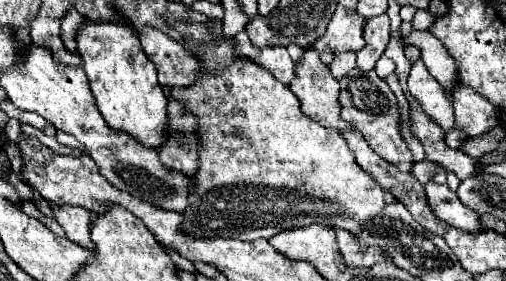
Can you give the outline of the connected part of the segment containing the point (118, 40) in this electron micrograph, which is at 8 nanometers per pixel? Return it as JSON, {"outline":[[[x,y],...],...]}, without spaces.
{"outline":[[[114,19],[112,21],[86,21],[80,27],[76,39],[78,39],[78,55],[82,57],[82,67],[86,71],[90,91],[92,91],[96,105],[98,105],[102,117],[106,119],[106,123],[114,129],[128,131],[142,145],[158,149],[164,139],[162,131],[166,129],[166,95],[162,93],[162,87],[158,83],[154,63],[150,63],[150,59],[144,55],[144,51],[140,47],[136,31],[128,23],[120,23]]]}

